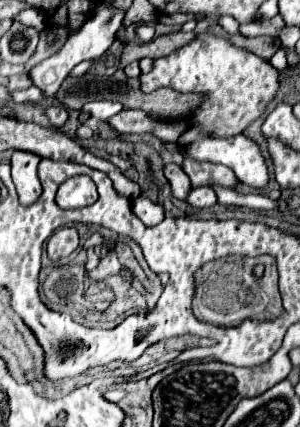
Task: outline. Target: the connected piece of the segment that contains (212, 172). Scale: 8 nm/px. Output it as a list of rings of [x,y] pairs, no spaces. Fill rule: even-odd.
[[[184,158],[182,162],[184,172],[190,176],[192,186],[222,186],[222,188],[234,188],[238,184],[238,178],[234,172],[224,164],[212,164],[212,162],[198,162],[194,158]]]

